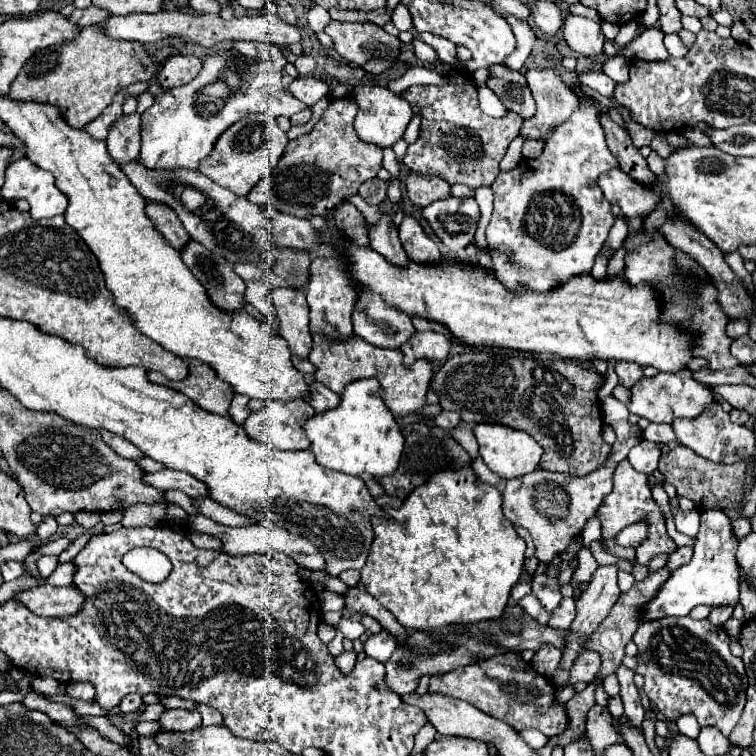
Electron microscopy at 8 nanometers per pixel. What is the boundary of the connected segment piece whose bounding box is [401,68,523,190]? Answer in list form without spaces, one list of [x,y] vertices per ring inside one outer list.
[[[457,68],[447,74],[449,82],[445,86],[411,86],[401,96],[413,106],[413,112],[421,112],[421,134],[415,144],[407,148],[407,154],[403,158],[403,164],[421,174],[431,174],[447,180],[449,184],[467,184],[471,190],[477,190],[481,186],[491,186],[493,180],[499,176],[499,162],[505,156],[511,140],[519,136],[519,130],[523,126],[523,118],[515,112],[507,112],[505,118],[491,118],[479,110],[477,102],[477,88],[475,82],[467,76],[463,76]]]

